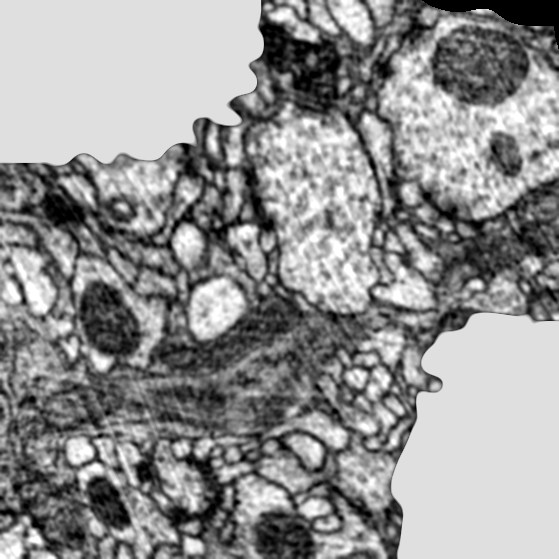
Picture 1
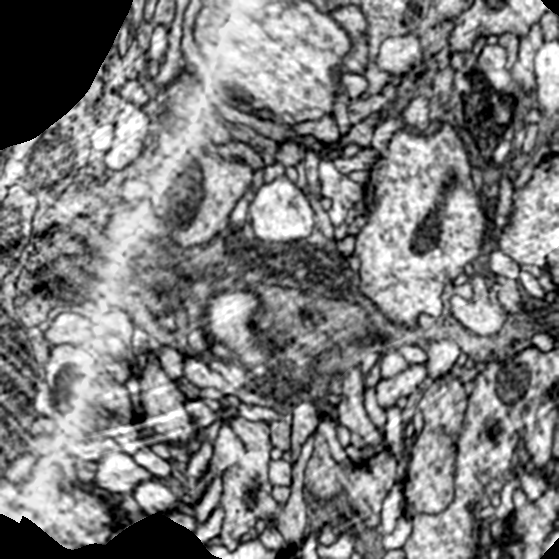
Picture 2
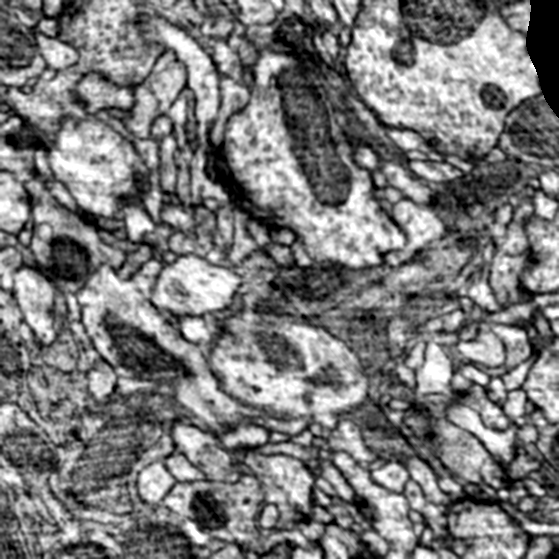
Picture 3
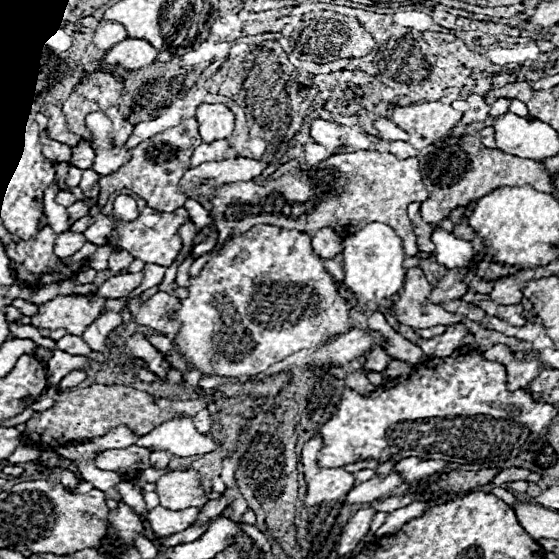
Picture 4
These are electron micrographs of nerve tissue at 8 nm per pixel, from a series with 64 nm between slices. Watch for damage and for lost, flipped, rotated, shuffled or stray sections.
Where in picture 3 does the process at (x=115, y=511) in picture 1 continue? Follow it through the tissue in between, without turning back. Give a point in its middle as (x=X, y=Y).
(x=227, y=510)

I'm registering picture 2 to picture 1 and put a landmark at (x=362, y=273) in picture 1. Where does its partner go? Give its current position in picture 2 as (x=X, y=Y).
(x=426, y=299)

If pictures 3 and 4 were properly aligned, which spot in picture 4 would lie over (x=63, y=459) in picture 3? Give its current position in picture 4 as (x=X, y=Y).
(x=290, y=65)

